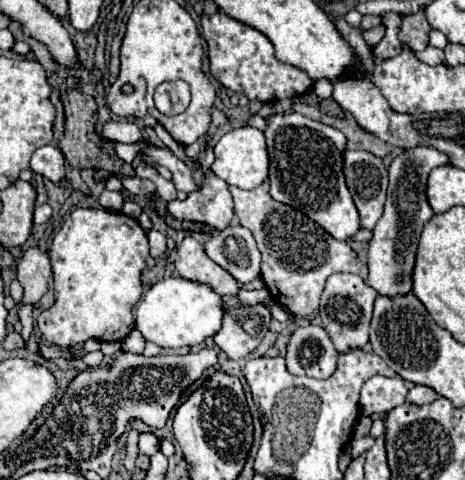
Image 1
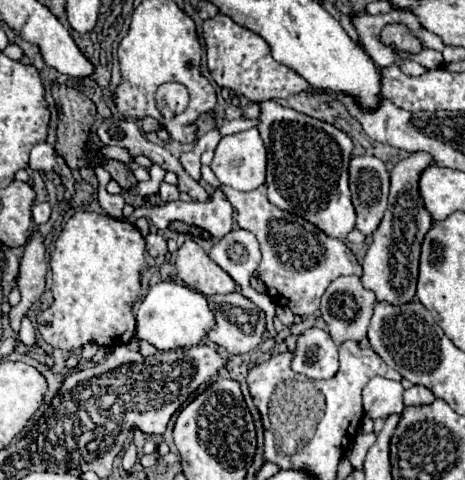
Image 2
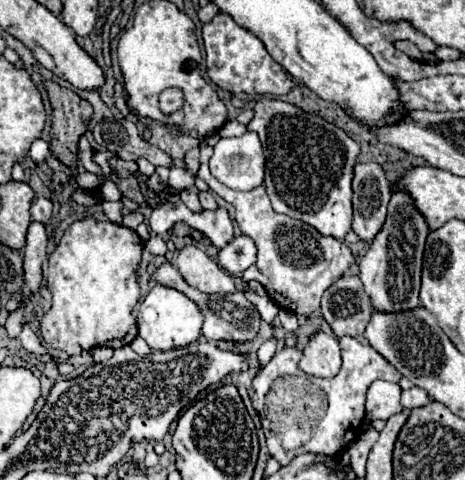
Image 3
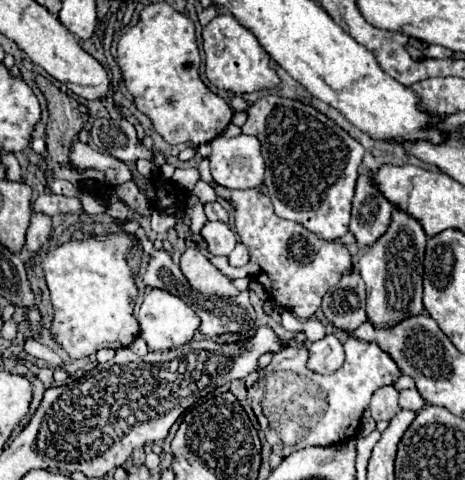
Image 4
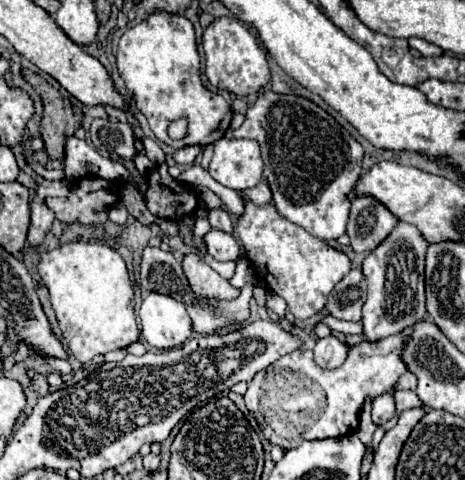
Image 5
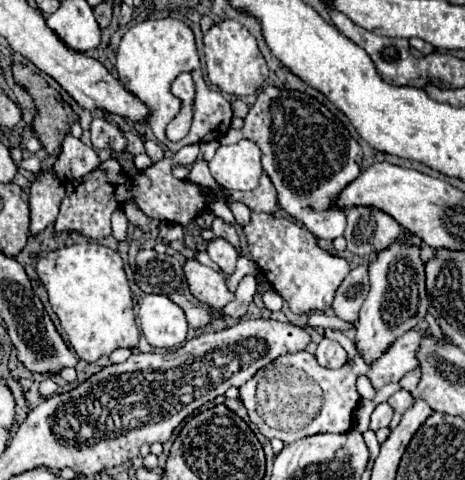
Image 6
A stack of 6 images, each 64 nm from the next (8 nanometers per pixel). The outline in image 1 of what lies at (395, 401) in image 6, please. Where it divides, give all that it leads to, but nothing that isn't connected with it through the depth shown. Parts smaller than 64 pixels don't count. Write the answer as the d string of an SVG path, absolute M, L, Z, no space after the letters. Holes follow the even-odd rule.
M414 386L406 396L406 400L412 402L412 404L430 404L438 398L440 398L440 394L434 392L432 388L428 388L428 386Z

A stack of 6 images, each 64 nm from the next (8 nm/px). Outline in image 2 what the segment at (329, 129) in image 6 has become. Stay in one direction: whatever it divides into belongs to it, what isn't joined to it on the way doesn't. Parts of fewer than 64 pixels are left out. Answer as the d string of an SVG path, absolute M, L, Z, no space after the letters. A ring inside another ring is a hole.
M276 100L260 102L260 136L268 150L266 186L274 206L298 214L332 238L344 240L354 230L356 212L348 190L348 162L352 140L338 128L280 106Z

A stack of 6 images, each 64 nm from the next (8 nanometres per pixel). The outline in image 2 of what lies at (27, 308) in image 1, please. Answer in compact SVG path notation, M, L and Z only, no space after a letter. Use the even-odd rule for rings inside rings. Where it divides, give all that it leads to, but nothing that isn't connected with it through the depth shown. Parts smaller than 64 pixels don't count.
M24 316L24 318L22 318L22 330L18 332L20 342L22 342L22 344L26 344L26 346L34 346L34 342L36 342L34 332L36 332L36 330L34 330L34 326L32 326L30 318L28 318L28 316Z

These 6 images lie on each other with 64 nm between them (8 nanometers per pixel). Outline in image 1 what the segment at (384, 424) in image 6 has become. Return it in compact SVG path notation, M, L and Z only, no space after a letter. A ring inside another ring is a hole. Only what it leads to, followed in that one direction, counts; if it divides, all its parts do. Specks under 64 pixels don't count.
M372 376L360 392L360 408L364 414L386 414L392 408L404 404L408 388L400 376Z

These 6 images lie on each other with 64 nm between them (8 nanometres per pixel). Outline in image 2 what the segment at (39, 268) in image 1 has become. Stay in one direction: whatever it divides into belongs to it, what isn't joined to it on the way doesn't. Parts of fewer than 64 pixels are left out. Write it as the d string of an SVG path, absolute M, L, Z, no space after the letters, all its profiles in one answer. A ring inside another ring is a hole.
M36 232L32 240L24 246L24 256L20 258L20 272L18 272L18 288L22 292L22 300L18 306L10 310L10 322L20 322L22 316L28 312L28 308L38 302L38 298L44 294L46 286L46 250L42 236Z

